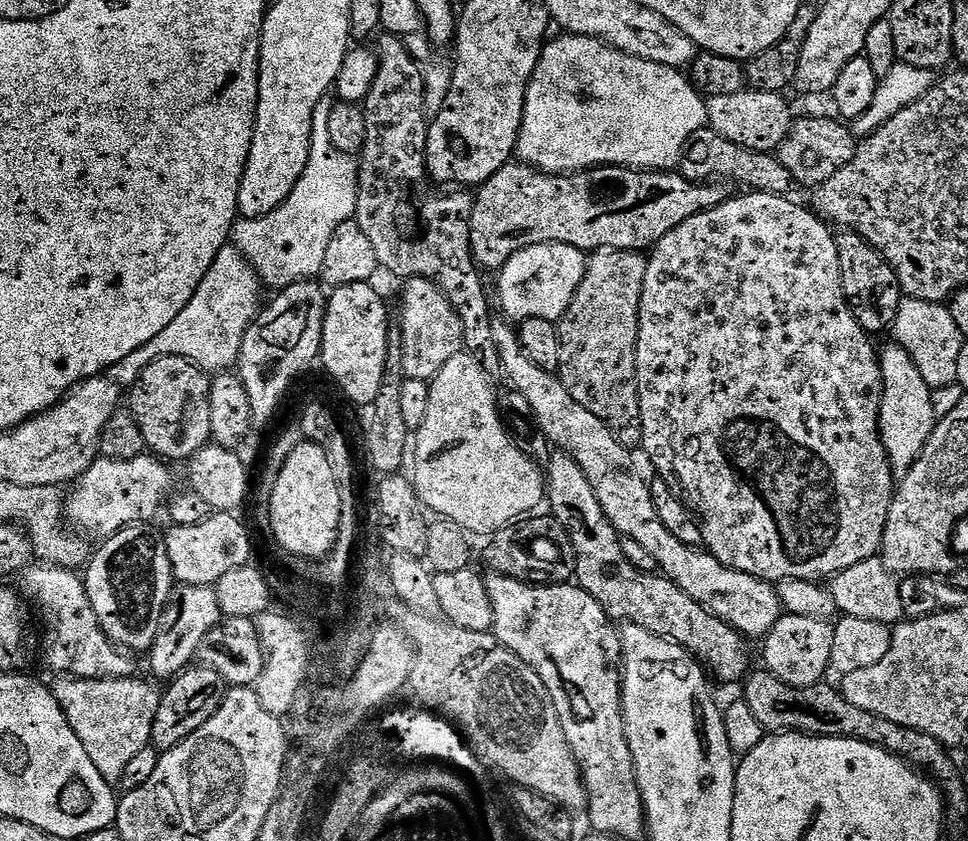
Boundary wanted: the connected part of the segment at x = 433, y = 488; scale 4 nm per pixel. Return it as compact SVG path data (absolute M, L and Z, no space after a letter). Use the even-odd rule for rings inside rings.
M461 354L458 356L455 356L454 358L450 358L450 362L446 362L442 366L442 370L439 372L439 374L436 376L435 380L431 381L431 388L429 390L429 404L428 404L428 409L426 410L424 414L424 420L421 421L418 425L418 431L420 433L417 434L415 433L414 436L414 450L416 446L416 478L414 477L414 485L415 485L415 490L417 494L417 498L420 500L421 504L429 513L432 512L437 512L434 513L437 517L443 518L445 520L453 520L454 522L458 523L461 525L461 527L464 528L464 530L468 534L474 534L474 532L477 532L478 535L484 536L483 538L488 538L491 537L493 534L497 533L500 531L501 528L507 528L509 524L515 524L517 520L527 517L529 514L535 513L537 511L536 508L539 506L539 504L543 505L546 500L546 476L545 473L542 471L541 465L540 468L538 465L535 464L534 461L531 460L530 457L527 456L526 453L523 452L522 449L519 448L518 445L515 444L514 441L511 440L510 437L508 437L508 432L506 429L504 429L504 424L502 421L500 421L500 412L498 409L496 409L496 396L494 393L492 393L492 384L493 381L490 379L489 375L487 372L484 371L483 368L480 367L480 364L478 361L472 359L471 356L467 354Z

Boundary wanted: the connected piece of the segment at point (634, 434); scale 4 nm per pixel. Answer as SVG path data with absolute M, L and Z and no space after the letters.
M606 248L595 251L587 261L587 272L566 314L557 325L561 350L557 375L579 405L586 407L586 410L618 433L621 441L631 444L636 440L638 442L642 434L640 396L637 394L636 382L636 352L647 257L639 251Z

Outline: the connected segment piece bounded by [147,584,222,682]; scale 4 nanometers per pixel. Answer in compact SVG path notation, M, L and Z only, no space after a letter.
M206 584L183 585L168 601L168 607L164 610L164 620L160 623L160 633L147 657L153 674L164 680L163 682L171 681L180 675L195 661L192 659L195 658L196 651L200 652L205 647L208 636L219 627L221 621L222 613L215 587Z

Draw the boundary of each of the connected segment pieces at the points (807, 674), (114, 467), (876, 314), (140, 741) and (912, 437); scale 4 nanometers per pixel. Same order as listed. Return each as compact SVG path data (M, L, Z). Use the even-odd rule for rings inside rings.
M781 615L764 638L765 669L790 686L805 688L821 683L831 667L834 626L828 620L806 618L804 615Z
M143 454L128 461L97 458L75 481L72 494L67 495L67 519L81 533L99 538L114 536L132 524L155 521L160 507L163 509L169 503L174 492L172 472L167 467L171 468L163 459L152 454Z
M844 230L836 236L836 245L844 250L840 253L840 273L844 283L844 296L865 332L869 334L887 333L898 314L898 306L902 299L900 283L894 270L887 264L883 256L876 249L861 246L861 244L859 232ZM858 246L860 248L856 248ZM848 248L852 249L848 252Z
M64 676L54 684L58 706L62 706L82 746L86 746L90 762L98 766L98 774L113 786L123 781L126 768L138 752L152 744L152 727L161 693L155 692L146 681L136 679L87 680L81 676Z
M889 343L888 349L879 353L880 369L884 393L880 399L880 439L889 457L905 456L908 462L917 460L921 450L926 446L938 419L932 405L933 389L929 388L922 374L918 374L918 366L906 354L900 344Z

